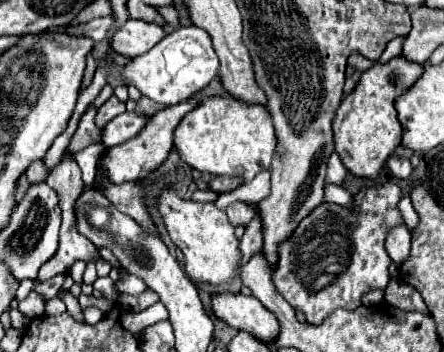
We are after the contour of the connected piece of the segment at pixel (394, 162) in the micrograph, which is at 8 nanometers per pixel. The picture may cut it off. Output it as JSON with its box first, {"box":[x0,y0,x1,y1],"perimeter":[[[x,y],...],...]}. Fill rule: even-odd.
{"box":[387,154,413,178],"perimeter":[[[395,154],[389,156],[387,168],[389,168],[389,172],[391,172],[395,178],[409,178],[413,172],[410,160],[401,156],[395,156]],[[403,164],[407,164],[407,166],[403,166]]]}

